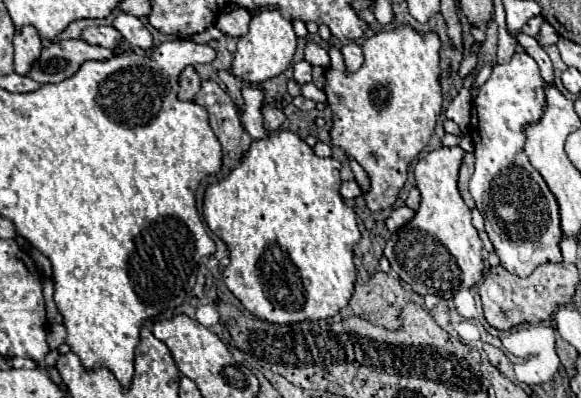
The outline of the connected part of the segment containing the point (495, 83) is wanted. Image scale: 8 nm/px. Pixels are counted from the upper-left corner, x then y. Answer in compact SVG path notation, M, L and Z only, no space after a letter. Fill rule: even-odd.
M516 53L508 63L492 67L488 81L478 89L472 103L468 127L476 149L470 195L486 219L486 233L500 257L500 265L518 277L528 277L538 265L562 261L556 199L524 155L524 127L538 123L544 109L546 95L538 65L530 55Z

